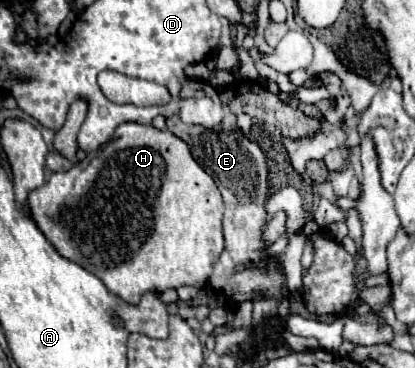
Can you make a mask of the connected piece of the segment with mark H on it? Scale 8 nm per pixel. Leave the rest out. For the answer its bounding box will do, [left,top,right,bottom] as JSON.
[26,123,224,305]

